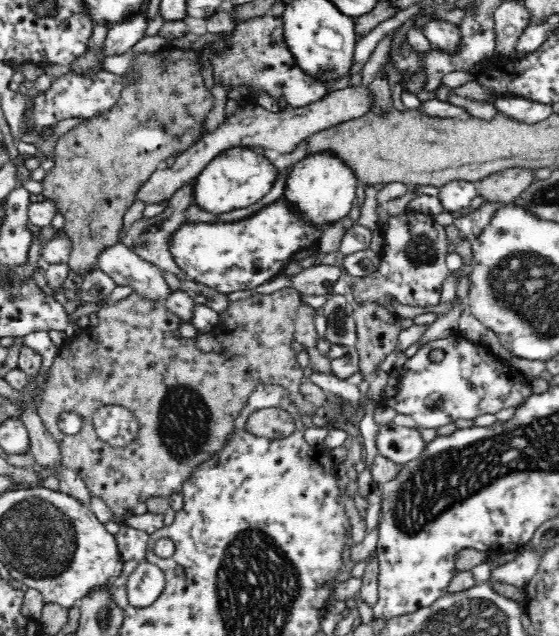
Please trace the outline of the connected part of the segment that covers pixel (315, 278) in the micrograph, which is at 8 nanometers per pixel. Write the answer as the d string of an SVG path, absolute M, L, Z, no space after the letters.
M314 265L309 269L304 269L298 274L288 275L290 284L298 289L300 294L320 294L326 295L326 287L341 277L340 269L334 265Z

